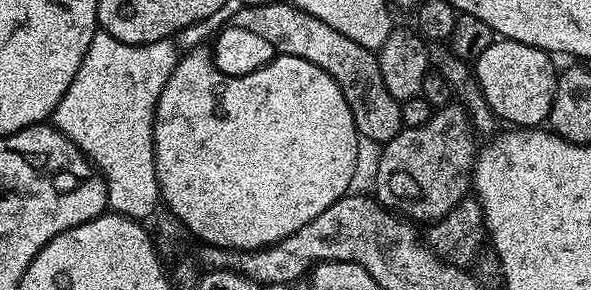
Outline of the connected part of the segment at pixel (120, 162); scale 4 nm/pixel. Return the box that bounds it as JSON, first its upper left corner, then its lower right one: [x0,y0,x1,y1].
[51,29,179,221]

